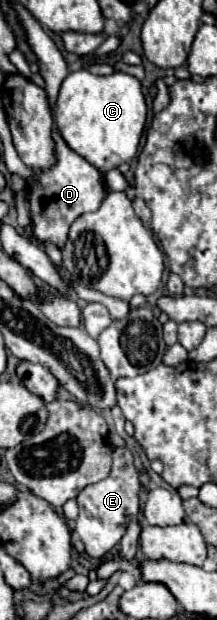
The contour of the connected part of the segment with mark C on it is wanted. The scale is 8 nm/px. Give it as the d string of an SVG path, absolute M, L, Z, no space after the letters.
M85 69L73 71L61 85L53 119L61 137L75 153L79 153L97 169L115 169L139 153L147 119L143 85L129 73L99 77Z

